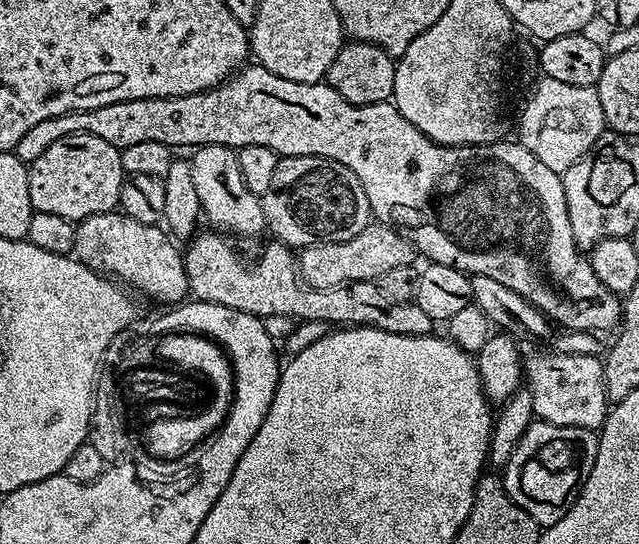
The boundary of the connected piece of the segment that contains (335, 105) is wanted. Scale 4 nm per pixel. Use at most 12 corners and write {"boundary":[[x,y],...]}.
{"boundary":[[257,64],[175,98],[40,120],[119,150],[261,144],[356,172],[427,263],[562,330],[623,299],[517,140],[442,146],[390,102]]}

